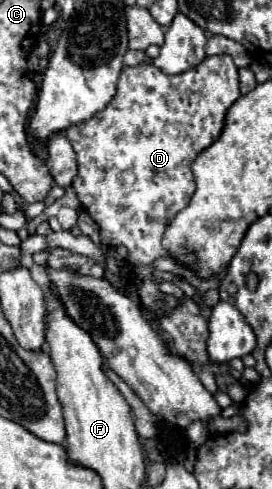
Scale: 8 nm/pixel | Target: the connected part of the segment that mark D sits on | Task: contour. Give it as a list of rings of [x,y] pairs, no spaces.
[[[227,54],[207,56],[199,66],[175,76],[161,72],[153,64],[139,64],[135,68],[125,66],[117,84],[117,94],[103,108],[103,112],[97,112],[91,120],[73,124],[65,130],[65,136],[71,140],[79,162],[79,174],[73,182],[77,198],[81,200],[83,210],[97,222],[101,242],[107,248],[123,244],[129,250],[129,282],[137,286],[141,308],[149,322],[153,322],[153,314],[159,312],[155,302],[165,298],[165,294],[159,292],[159,284],[151,280],[153,260],[159,256],[169,256],[161,246],[161,236],[175,214],[187,206],[195,192],[195,178],[191,172],[193,160],[221,134],[225,112],[239,96],[237,66]]]

